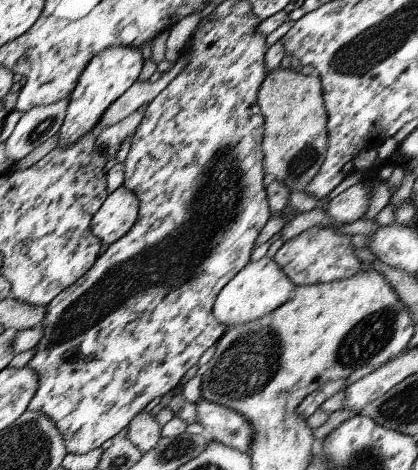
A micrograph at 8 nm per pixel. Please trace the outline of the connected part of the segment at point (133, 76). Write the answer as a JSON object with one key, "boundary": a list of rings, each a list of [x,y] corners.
{"boundary":[[[111,46],[95,54],[69,96],[67,111],[60,127],[58,147],[75,143],[83,134],[92,132],[104,111],[139,78],[143,67],[140,49],[135,46]]]}

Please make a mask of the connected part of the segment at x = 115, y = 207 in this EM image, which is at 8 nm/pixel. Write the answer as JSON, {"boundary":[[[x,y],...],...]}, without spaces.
{"boundary":[[[124,185],[109,193],[92,217],[92,232],[103,243],[112,244],[126,234],[139,215],[139,198]]]}

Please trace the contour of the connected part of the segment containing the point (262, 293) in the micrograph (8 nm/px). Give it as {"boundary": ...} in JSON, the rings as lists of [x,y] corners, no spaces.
{"boundary":[[[265,255],[256,262],[249,262],[226,286],[222,287],[214,301],[213,313],[218,322],[228,328],[247,323],[263,317],[288,302],[288,299],[292,298],[294,289],[295,284],[288,275],[273,258]]]}

